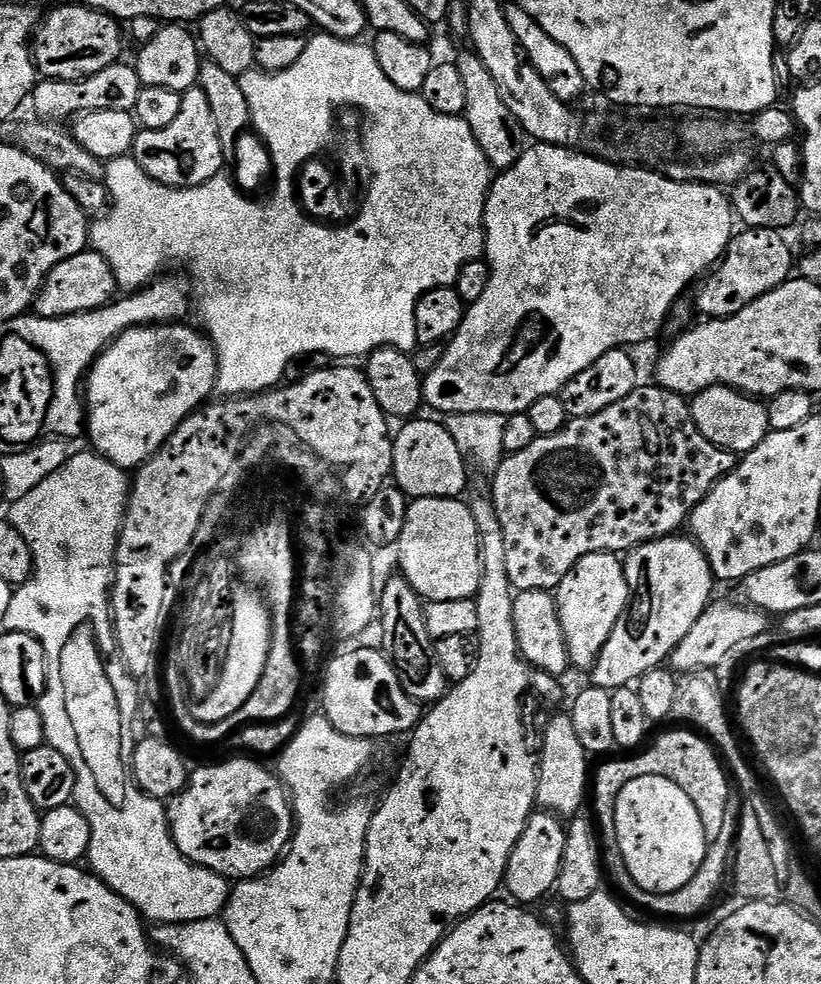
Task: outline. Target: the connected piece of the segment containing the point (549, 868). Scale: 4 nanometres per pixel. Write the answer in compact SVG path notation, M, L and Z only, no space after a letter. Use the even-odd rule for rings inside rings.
M543 810L533 811L528 817L526 826L514 846L504 871L503 887L513 901L524 906L532 906L535 900L540 899L555 889L558 874L562 868L562 858L566 852L566 838L568 830L565 821L554 815L553 812Z

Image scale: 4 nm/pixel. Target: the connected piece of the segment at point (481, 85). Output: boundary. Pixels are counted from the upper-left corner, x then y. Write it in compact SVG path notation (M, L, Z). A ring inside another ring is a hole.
M467 50L460 57L455 57L458 74L462 74L462 83L466 90L466 110L463 118L470 126L482 154L493 169L512 168L518 158L522 158L526 147L524 127L510 114L506 102L502 102L502 94L498 91L498 82L494 82L490 70L486 70L486 62L476 56L475 51ZM525 140L525 141L524 141Z

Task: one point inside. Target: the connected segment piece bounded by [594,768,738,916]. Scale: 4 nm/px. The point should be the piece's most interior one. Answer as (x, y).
(696, 896)

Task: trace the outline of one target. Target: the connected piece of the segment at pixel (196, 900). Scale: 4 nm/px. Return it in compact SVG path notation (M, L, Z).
M129 787L126 801L118 814L108 814L104 824L91 826L91 842L86 857L89 869L108 887L135 905L147 921L154 924L188 923L217 917L228 903L230 884L227 877L218 875L186 859L174 843L168 826L167 807L163 801Z

